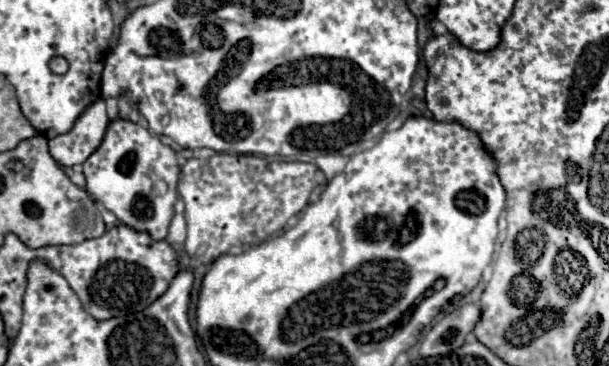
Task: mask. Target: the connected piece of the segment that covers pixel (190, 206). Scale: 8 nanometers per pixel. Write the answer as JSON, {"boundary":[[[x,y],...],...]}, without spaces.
{"boundary":[[[234,154],[190,158],[178,180],[178,192],[186,204],[188,236],[184,248],[188,256],[210,264],[222,254],[242,254],[288,232],[296,226],[310,192],[320,182],[324,182],[324,174],[322,170],[318,174],[318,166],[310,162],[276,162],[262,156]]]}

